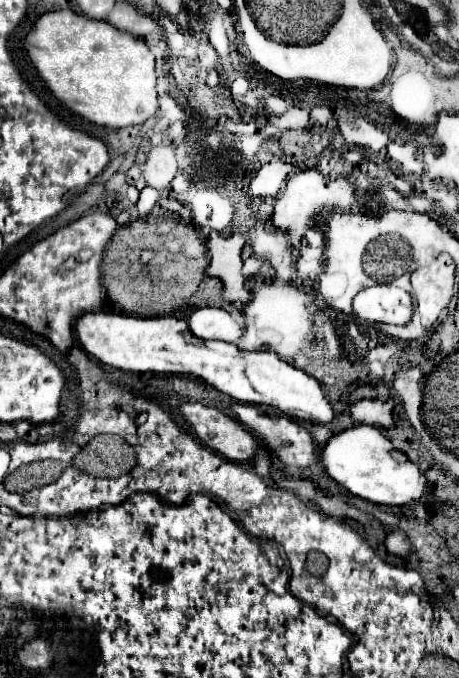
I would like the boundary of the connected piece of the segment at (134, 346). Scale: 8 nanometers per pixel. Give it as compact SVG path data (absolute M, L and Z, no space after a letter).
M85 312L75 324L75 334L83 350L101 364L131 372L193 374L243 404L267 404L295 420L313 424L333 420L333 408L315 378L283 362L273 352L245 352L235 344L217 340L201 342L201 338L189 334L189 326L181 318L135 318L113 312Z

